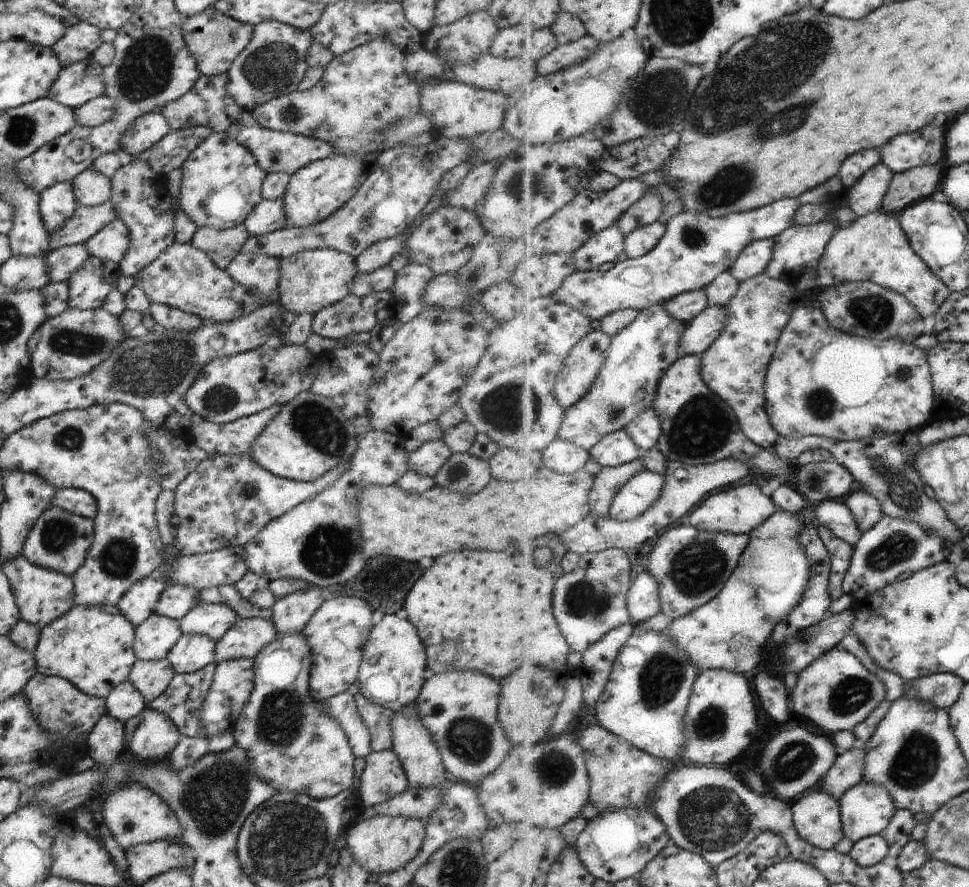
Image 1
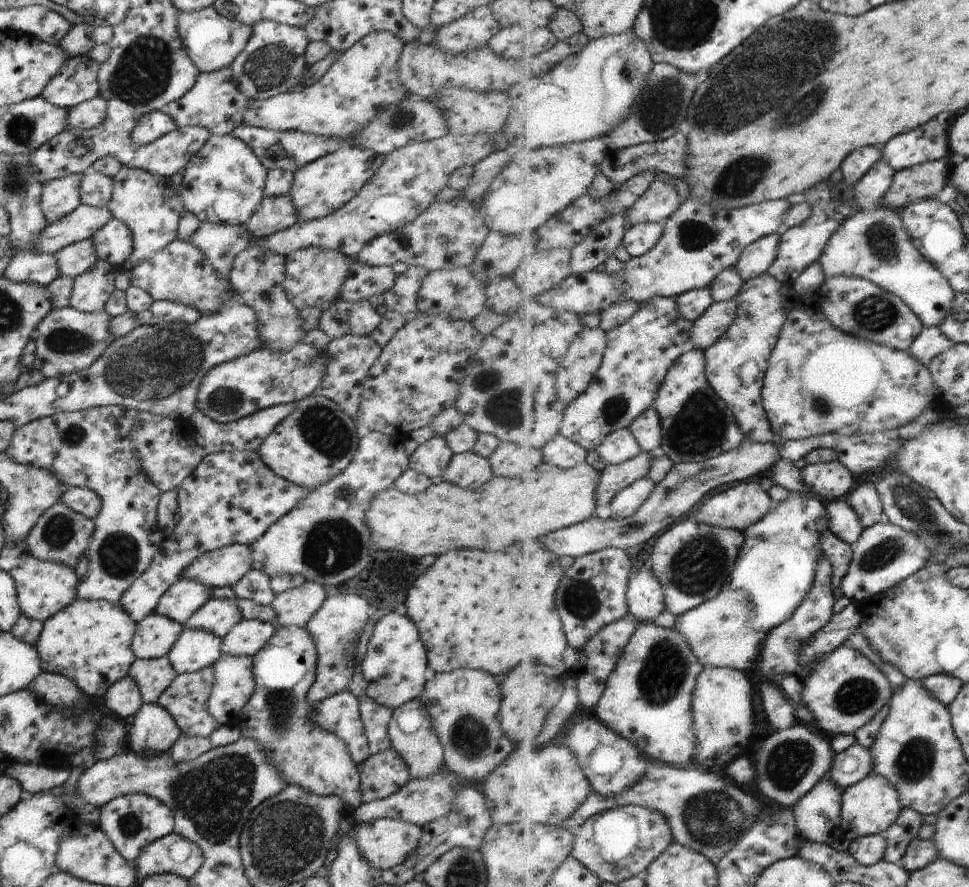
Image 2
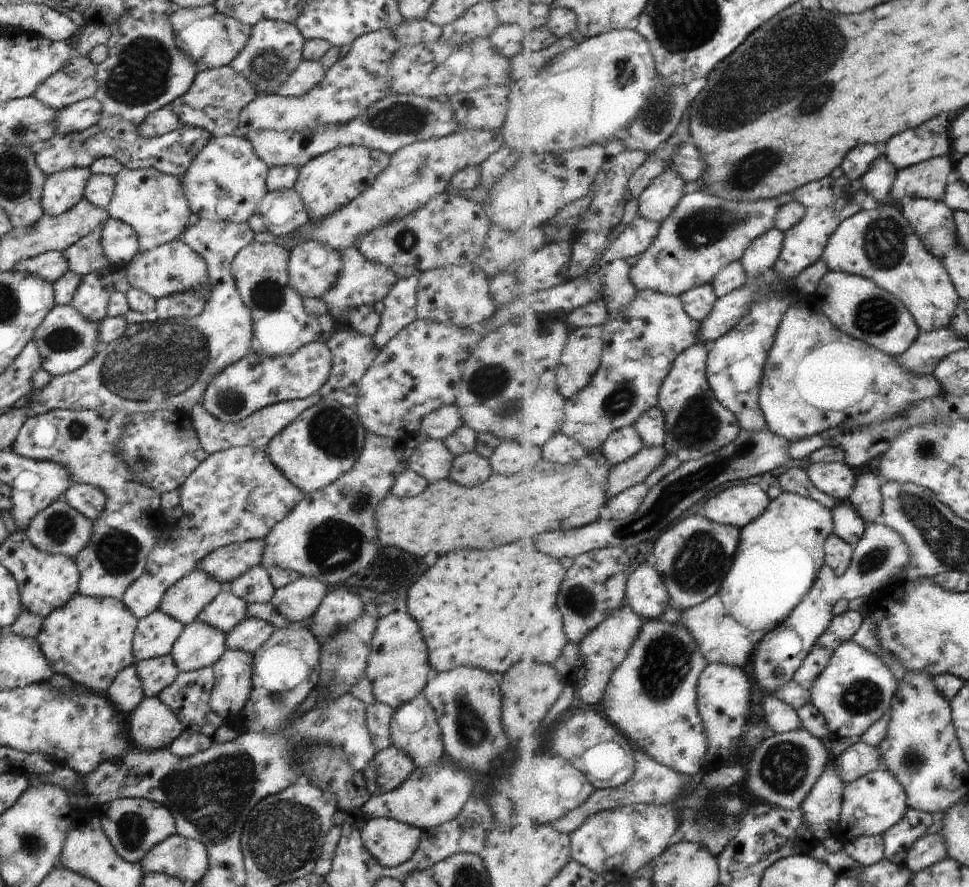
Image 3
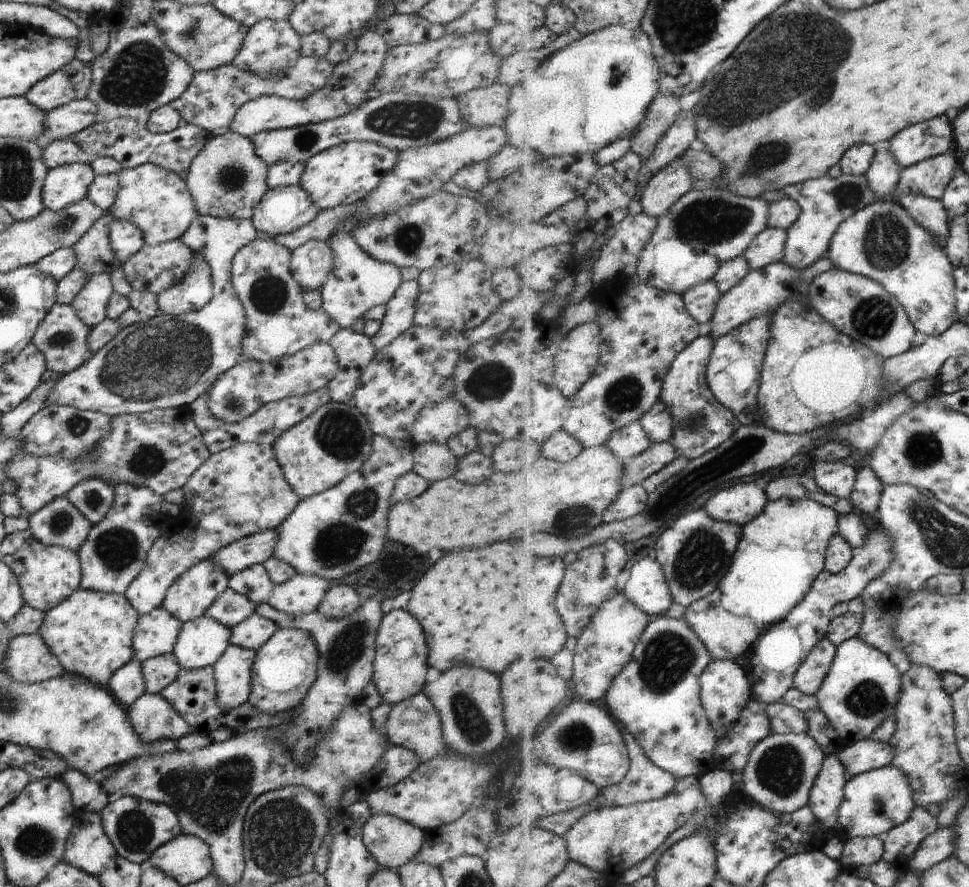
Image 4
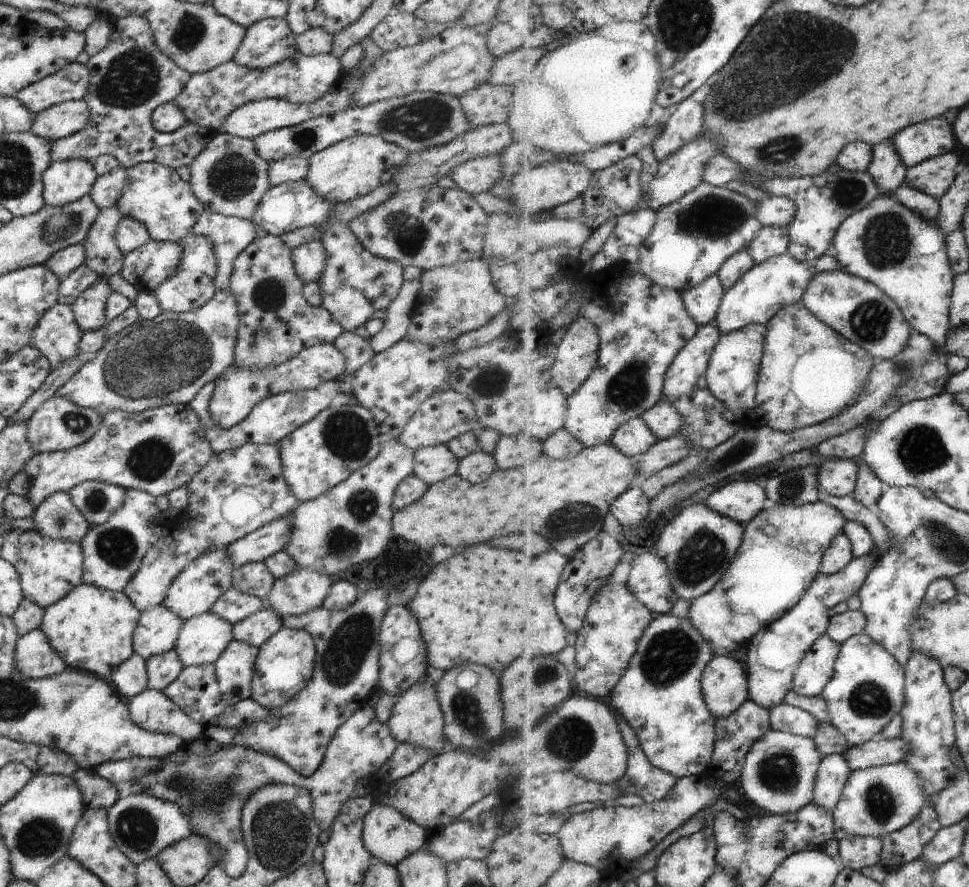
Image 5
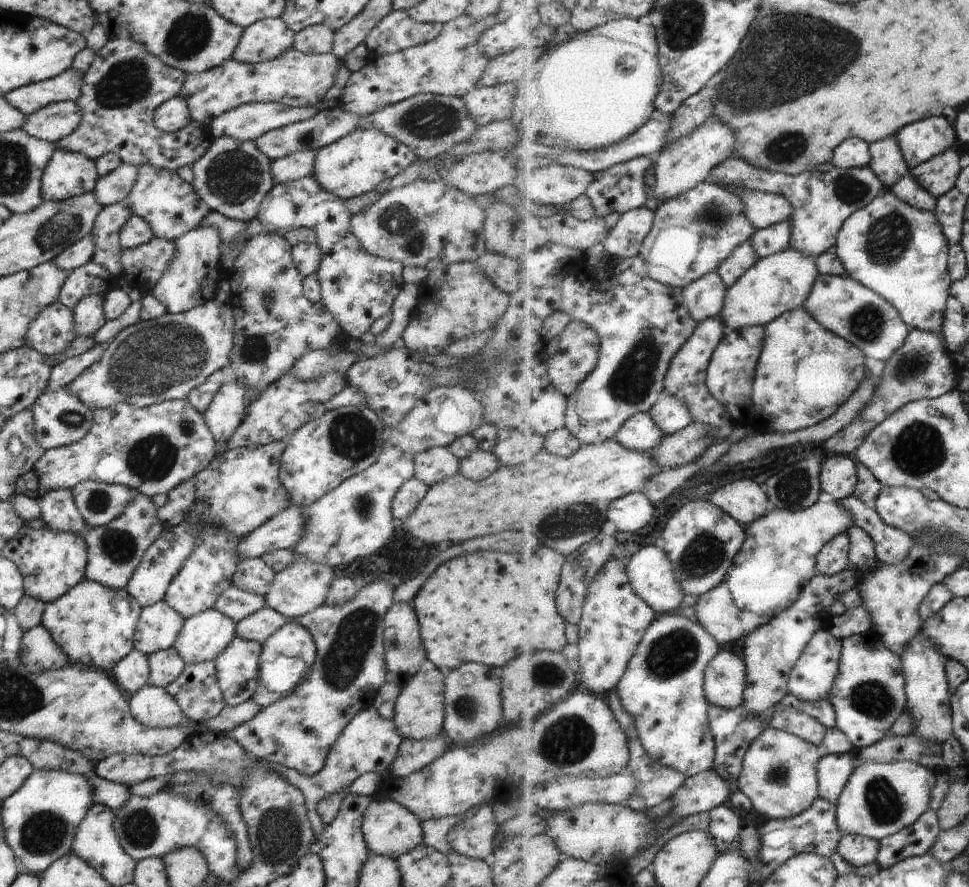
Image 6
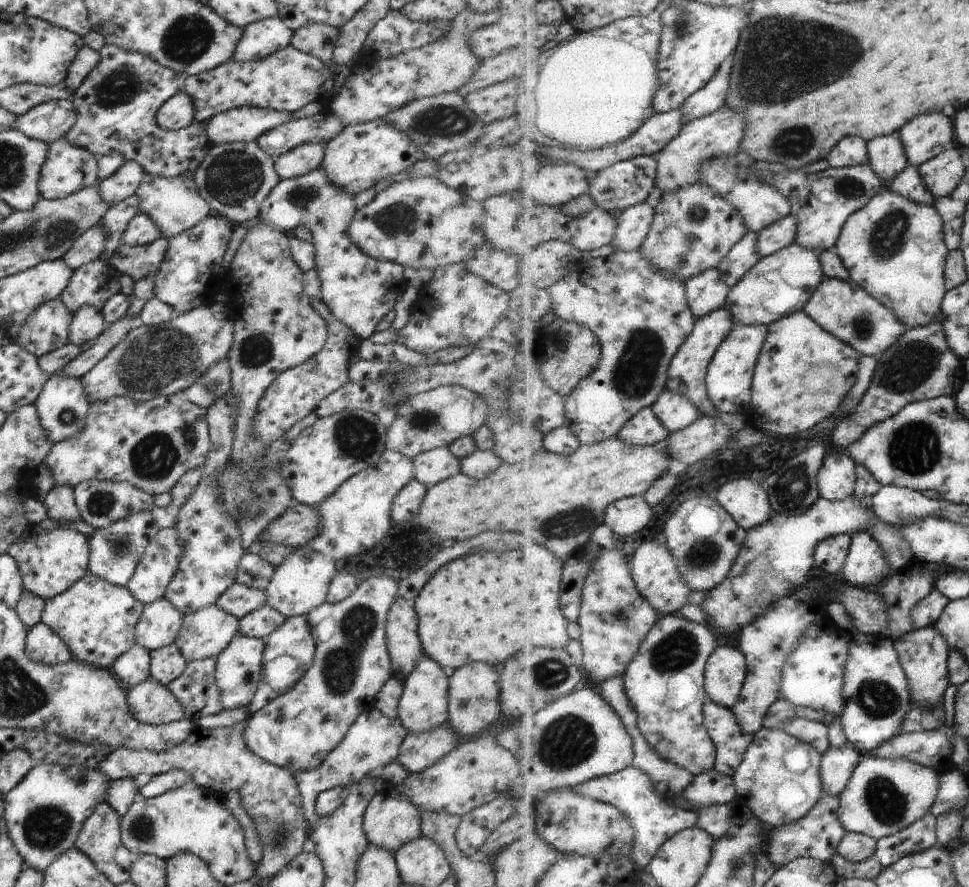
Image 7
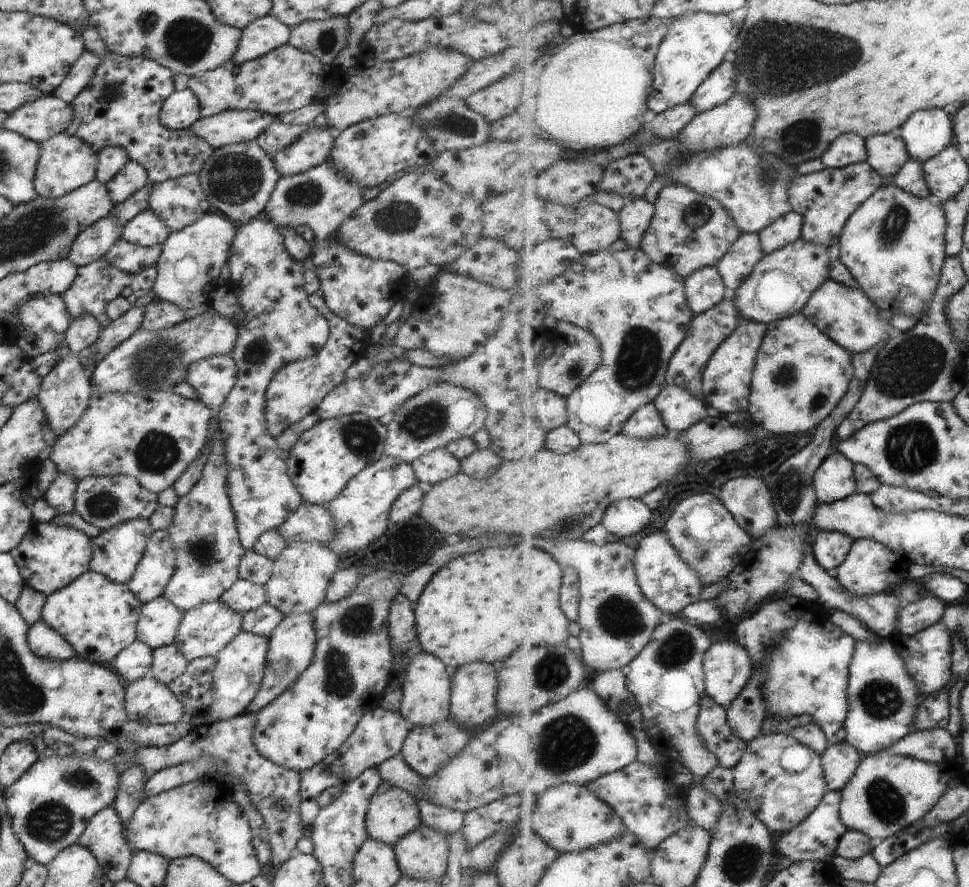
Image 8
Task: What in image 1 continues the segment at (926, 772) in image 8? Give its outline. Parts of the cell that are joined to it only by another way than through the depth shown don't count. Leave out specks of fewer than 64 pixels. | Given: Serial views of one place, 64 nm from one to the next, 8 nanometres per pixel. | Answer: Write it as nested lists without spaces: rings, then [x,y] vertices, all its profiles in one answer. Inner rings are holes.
[[[863,781],[847,790],[840,800],[844,834],[853,843],[881,835],[895,816],[894,798],[885,786]]]

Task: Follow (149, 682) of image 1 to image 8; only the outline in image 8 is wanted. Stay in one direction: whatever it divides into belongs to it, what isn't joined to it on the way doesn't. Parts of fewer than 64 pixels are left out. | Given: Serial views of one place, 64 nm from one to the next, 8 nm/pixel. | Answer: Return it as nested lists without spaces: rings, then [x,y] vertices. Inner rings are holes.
[[[175,645],[160,646],[152,650],[152,660],[149,665],[148,676],[161,684],[169,684],[183,674],[188,661],[179,654]]]

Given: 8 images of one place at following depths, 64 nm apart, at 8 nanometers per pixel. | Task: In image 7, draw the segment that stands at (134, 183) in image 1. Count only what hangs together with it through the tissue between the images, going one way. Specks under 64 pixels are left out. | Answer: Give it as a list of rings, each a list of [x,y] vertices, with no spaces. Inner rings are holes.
[[[144,172],[143,180],[139,182],[133,196],[139,200],[137,202],[139,214],[146,214],[147,218],[151,218],[151,222],[154,222],[155,226],[159,228],[161,237],[167,239],[185,232],[185,230],[199,224],[201,220],[211,214],[207,202],[197,192],[195,182],[187,176],[153,178],[153,176]]]

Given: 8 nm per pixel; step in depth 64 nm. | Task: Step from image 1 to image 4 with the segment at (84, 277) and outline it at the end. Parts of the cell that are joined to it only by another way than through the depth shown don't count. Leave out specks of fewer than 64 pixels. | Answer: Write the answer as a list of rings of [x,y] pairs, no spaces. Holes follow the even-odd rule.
[[[105,272],[89,275],[70,302],[76,318],[87,328],[93,328],[106,317],[106,304],[113,292],[109,276]]]

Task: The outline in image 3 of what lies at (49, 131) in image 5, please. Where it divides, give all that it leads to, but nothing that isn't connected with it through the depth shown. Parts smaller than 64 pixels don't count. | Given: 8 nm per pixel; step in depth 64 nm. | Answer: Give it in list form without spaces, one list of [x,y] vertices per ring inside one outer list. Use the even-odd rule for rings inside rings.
[[[91,97],[65,106],[55,114],[55,134],[69,134],[91,128],[99,122],[101,104]]]

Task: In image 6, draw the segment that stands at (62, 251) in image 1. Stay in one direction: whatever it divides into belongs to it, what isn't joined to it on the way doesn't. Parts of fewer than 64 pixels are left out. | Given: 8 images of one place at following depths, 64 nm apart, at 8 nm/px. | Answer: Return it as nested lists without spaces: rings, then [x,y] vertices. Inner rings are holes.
[[[123,201],[104,206],[97,214],[90,232],[93,254],[89,261],[100,266],[105,276],[115,280],[121,275],[119,256],[122,250],[118,243],[119,228],[131,215],[127,210],[127,204],[123,204]]]

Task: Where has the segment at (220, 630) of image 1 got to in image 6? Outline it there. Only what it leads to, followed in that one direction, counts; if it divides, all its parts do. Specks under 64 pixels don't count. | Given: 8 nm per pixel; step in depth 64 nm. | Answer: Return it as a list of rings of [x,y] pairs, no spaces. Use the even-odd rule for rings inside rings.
[[[231,585],[215,599],[212,609],[218,610],[219,614],[236,623],[255,611],[261,610],[264,605],[264,596],[243,592]]]

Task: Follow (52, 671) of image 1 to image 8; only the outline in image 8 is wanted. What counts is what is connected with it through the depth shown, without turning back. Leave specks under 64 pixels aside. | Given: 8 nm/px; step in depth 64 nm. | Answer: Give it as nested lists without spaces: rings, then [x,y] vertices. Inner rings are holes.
[[[87,569],[85,574],[80,574],[61,590],[45,597],[40,621],[62,636],[77,657],[91,664],[108,666],[112,658],[136,639],[136,622],[141,607],[141,602],[131,594],[126,584],[111,582]]]

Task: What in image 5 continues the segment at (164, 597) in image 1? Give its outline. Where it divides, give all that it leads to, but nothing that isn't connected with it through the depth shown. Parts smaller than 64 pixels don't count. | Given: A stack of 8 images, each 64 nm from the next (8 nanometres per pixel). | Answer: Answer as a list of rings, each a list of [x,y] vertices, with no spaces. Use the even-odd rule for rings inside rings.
[[[219,546],[219,548],[211,548],[211,550],[203,552],[203,554],[199,555],[199,558],[189,562],[175,576],[173,582],[167,587],[162,605],[182,621],[206,613],[210,610],[210,606],[215,600],[219,598],[219,595],[230,588],[231,572],[233,572],[233,569],[229,558],[225,556],[225,547],[221,548]]]

